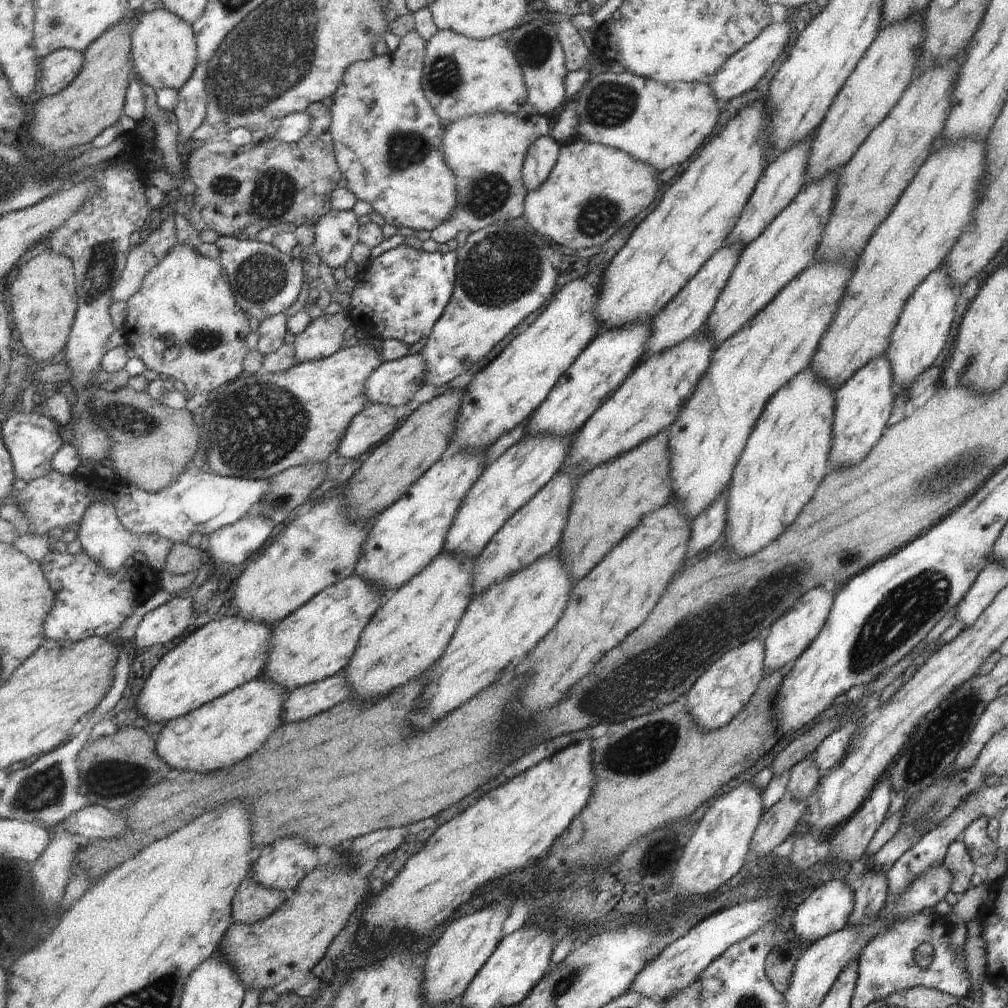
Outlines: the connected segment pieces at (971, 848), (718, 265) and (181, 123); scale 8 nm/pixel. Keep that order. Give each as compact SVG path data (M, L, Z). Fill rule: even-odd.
M979 817L970 822L961 832L960 841L965 846L971 862L979 871L996 858L997 848L995 842L989 840L986 834L986 822L988 818Z
M731 244L731 246L723 245L717 250L716 254L700 268L700 271L693 276L689 284L677 294L676 298L653 318L651 326L653 336L649 338L649 344L647 344L647 348L645 348L645 359L653 356L653 354L659 354L659 352L663 352L663 350L675 348L677 344L681 344L683 340L689 340L695 332L704 327L709 312L712 312L716 300L724 290L733 268L736 268L737 260L741 252L741 246L737 246L737 244Z
M207 62L198 63L192 79L179 91L179 104L174 115L181 142L187 142L207 116Z

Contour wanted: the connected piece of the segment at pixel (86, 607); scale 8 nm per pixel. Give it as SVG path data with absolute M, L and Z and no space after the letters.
M50 551L39 560L45 576L48 577L49 584L52 585L56 593L55 606L49 618L45 620L45 635L57 641L82 641L92 636L115 636L119 627L140 604L147 602L157 590L160 589L159 573L147 562L136 564L128 563L121 572L109 574L101 564L97 564L87 552L81 554L69 554Z

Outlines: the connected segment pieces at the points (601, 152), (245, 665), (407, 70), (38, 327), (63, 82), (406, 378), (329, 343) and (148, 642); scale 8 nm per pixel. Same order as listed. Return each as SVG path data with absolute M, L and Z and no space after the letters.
M579 140L569 146L561 145L558 163L547 182L539 190L527 193L523 218L553 244L575 250L601 246L653 204L655 192L663 184L658 179L656 182L658 175L653 166L605 144Z
M243 616L209 621L161 657L140 690L137 710L149 722L163 725L237 690L264 672L271 636L273 629L269 624L245 620Z
M411 32L401 37L398 47L389 54L376 54L372 59L351 64L331 105L331 134L346 187L359 200L369 203L372 210L381 214L391 226L407 228L413 233L435 230L447 222L457 208L455 174L443 156L441 118L425 96L423 75L427 43L419 32Z
M45 249L22 264L8 293L20 346L25 348L33 360L49 362L68 346L78 311L78 288L73 260L65 254Z
M71 48L52 52L41 59L39 95L53 96L63 92L80 75L85 54Z
M420 353L385 361L369 377L365 394L370 404L403 406L413 400L415 392L425 384L427 362Z
M345 309L335 315L325 313L313 319L309 328L294 340L298 363L329 358L343 349L351 319L352 313Z
M172 596L165 604L143 616L135 630L135 643L141 648L167 644L181 636L189 628L189 620L196 615L192 596Z

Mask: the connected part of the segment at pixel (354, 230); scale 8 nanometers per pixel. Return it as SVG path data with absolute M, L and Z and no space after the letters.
M332 210L316 224L314 250L329 268L345 266L360 242L359 218L352 211Z

